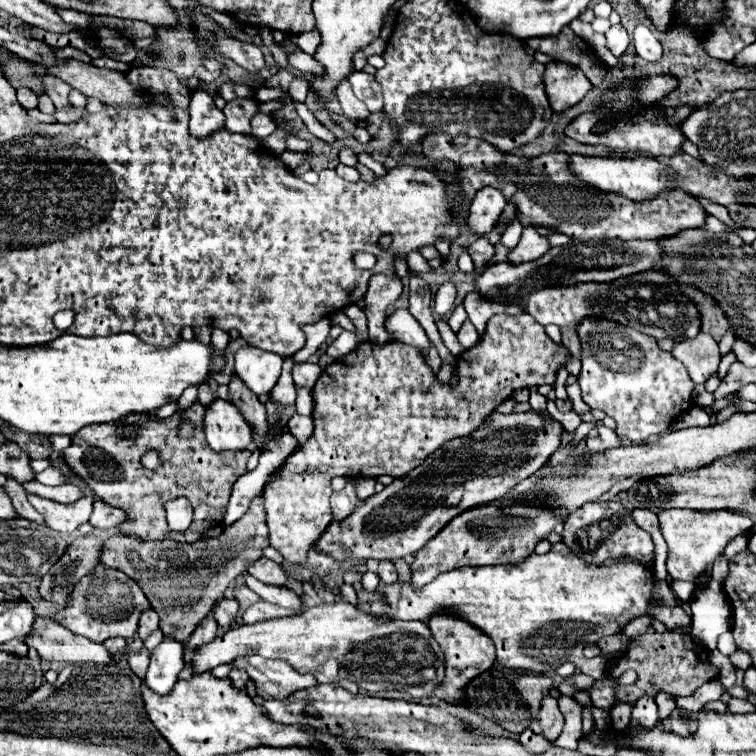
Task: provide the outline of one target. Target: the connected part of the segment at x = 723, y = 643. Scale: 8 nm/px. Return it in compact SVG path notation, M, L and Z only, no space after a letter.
M724 632L724 634L720 634L720 638L718 638L718 650L720 650L722 654L726 654L726 656L730 656L730 654L736 650L732 632Z

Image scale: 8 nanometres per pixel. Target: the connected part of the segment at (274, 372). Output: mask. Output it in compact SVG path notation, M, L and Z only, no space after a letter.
M240 348L236 352L234 374L256 394L270 394L276 386L282 370L282 358L274 352L264 352L260 348Z

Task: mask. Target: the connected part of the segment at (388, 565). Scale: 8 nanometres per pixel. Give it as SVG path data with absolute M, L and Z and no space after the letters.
M382 560L382 562L378 564L378 570L376 570L376 572L378 572L378 576L380 576L382 582L390 582L390 584L392 584L392 580L398 580L394 562L386 562L386 560Z

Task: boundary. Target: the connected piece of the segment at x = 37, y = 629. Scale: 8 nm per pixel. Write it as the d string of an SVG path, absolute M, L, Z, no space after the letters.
M36 616L32 624L32 632L24 638L24 642L36 648L40 658L44 660L58 660L58 662L70 662L76 666L94 666L94 668L114 664L110 652L102 644L72 634L58 622L42 616Z

